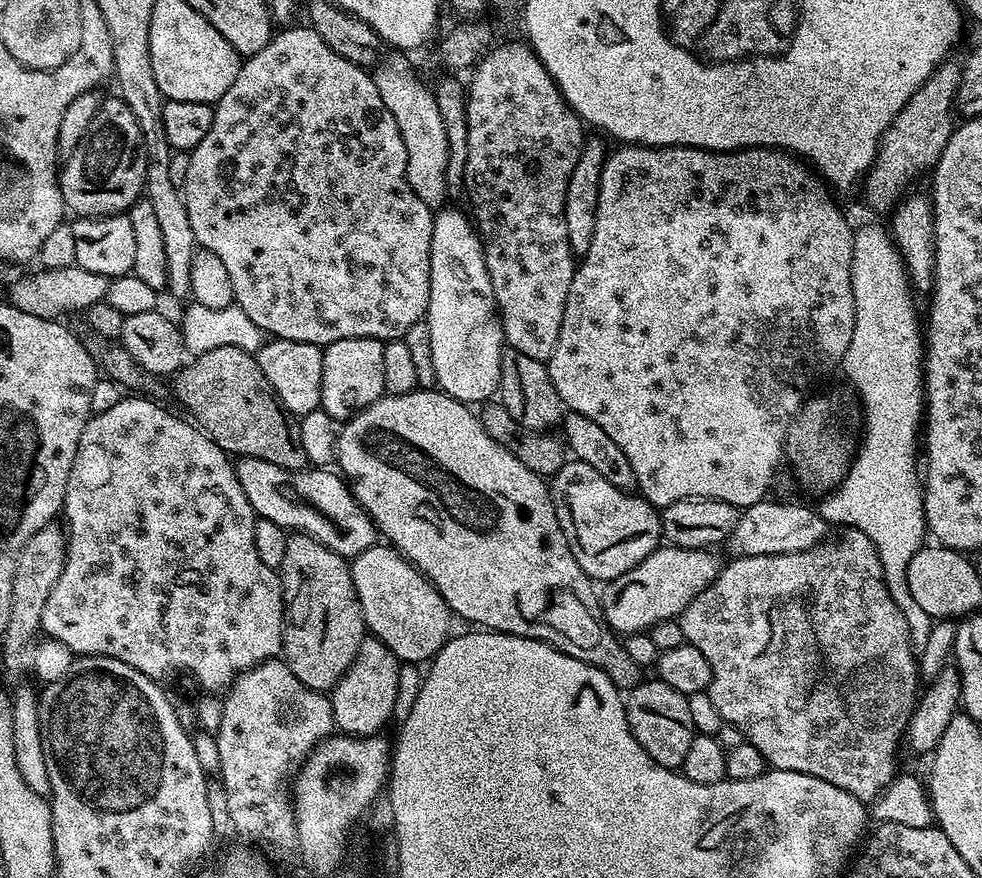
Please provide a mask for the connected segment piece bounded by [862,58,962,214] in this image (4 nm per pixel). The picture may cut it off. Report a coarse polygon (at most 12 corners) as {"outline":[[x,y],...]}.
{"outline":[[943,60],[882,134],[862,184],[891,213],[954,131],[961,61]]}

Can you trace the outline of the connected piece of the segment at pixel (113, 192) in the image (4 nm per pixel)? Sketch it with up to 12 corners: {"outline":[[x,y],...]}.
{"outline":[[105,99],[59,173],[77,217],[145,191],[138,118]]}

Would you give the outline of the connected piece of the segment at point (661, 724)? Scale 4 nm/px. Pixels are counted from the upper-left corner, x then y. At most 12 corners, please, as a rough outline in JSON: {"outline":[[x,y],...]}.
{"outline":[[641,679],[624,709],[632,736],[665,770],[698,734],[688,697]]}

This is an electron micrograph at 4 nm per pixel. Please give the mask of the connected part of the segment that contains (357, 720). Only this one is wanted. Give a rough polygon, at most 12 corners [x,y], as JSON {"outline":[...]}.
{"outline":[[365,638],[331,689],[332,722],[367,736],[392,716],[401,661]]}

